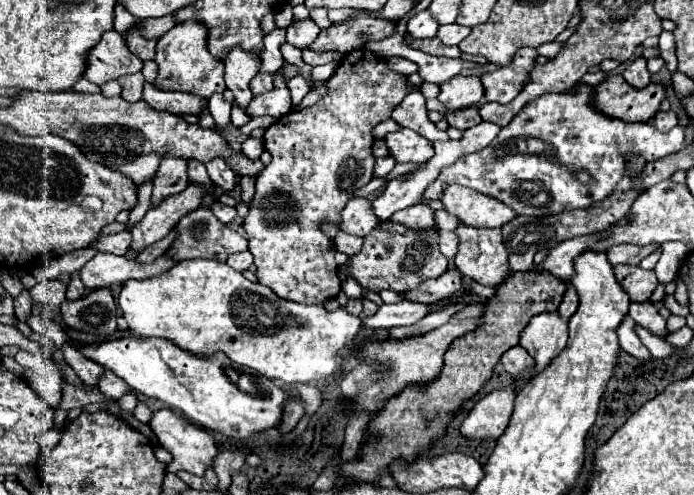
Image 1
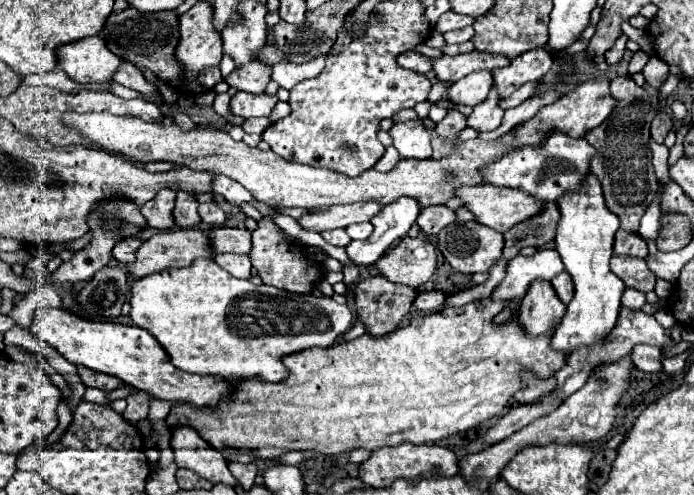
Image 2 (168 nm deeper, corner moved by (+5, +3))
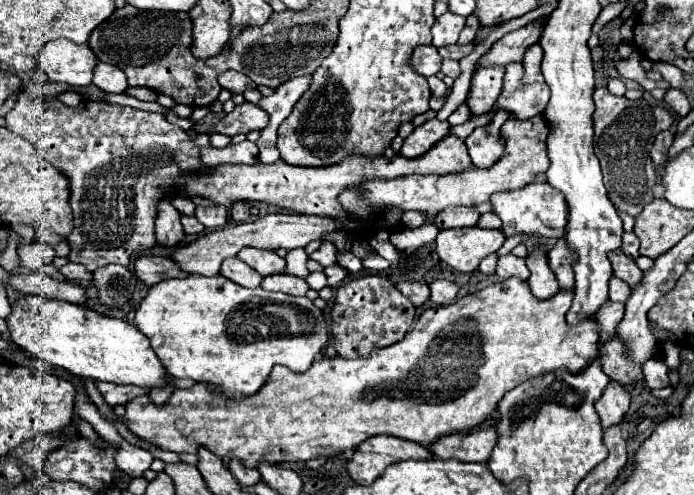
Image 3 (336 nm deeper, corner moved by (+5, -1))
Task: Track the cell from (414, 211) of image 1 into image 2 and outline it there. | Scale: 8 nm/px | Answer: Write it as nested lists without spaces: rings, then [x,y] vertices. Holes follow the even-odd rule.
[[[429,206],[423,208],[417,216],[417,224],[423,232],[427,234],[437,234],[439,230],[443,230],[445,226],[455,222],[455,212],[449,210],[447,206]]]

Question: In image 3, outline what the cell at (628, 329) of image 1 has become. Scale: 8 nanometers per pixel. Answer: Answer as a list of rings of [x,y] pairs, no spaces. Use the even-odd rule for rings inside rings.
[[[651,358],[643,364],[643,374],[645,374],[645,384],[649,388],[667,388],[669,386],[669,376],[667,376],[667,366],[659,358]]]

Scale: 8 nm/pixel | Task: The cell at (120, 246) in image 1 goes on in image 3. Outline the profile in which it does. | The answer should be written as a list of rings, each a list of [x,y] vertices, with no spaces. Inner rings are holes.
[[[141,256],[135,260],[135,274],[141,282],[147,286],[153,286],[157,282],[169,280],[169,278],[185,278],[185,270],[181,270],[173,258],[161,258],[161,256]]]

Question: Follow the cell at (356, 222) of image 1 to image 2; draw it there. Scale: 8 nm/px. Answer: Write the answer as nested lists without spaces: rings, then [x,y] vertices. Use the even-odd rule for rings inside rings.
[[[331,230],[331,232],[325,232],[325,234],[321,234],[329,244],[335,244],[335,246],[347,246],[349,242],[351,242],[351,238],[349,238],[349,234],[347,234],[347,230]]]

